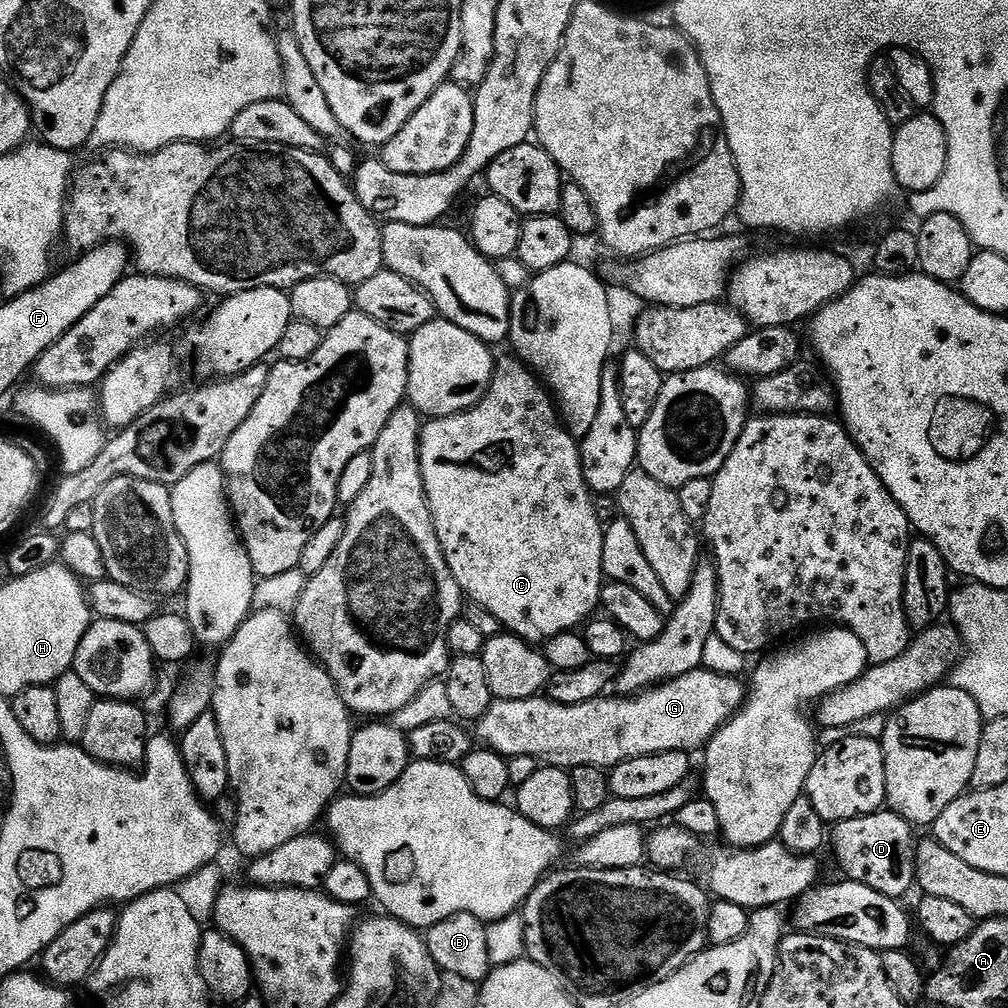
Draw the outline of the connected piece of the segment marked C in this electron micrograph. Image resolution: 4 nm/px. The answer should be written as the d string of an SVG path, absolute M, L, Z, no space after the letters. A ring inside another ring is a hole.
M508 354L505 360L497 359L492 369L488 393L474 407L458 414L429 419L420 430L420 465L424 496L428 499L434 530L438 534L442 554L458 582L461 593L471 603L490 610L490 614L498 618L501 629L507 630L513 636L519 636L521 640L547 642L558 634L579 629L595 613L592 611L600 608L600 590L606 583L602 566L605 525L600 524L599 518L596 517L596 508L592 505L594 493L589 490L582 474L578 440L565 428L548 388L524 361L512 354Z

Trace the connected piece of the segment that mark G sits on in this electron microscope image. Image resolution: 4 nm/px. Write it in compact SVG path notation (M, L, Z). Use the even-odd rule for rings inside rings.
M708 666L695 668L690 674L682 674L655 688L648 688L637 696L605 694L599 700L578 702L578 706L566 706L554 702L547 696L531 696L517 700L493 699L490 710L475 721L474 736L485 748L493 748L505 758L529 756L541 765L550 768L571 770L578 766L594 766L611 770L627 760L642 758L663 752L699 753L712 739L714 734L730 723L736 713L744 706L746 684L732 676L711 672Z

